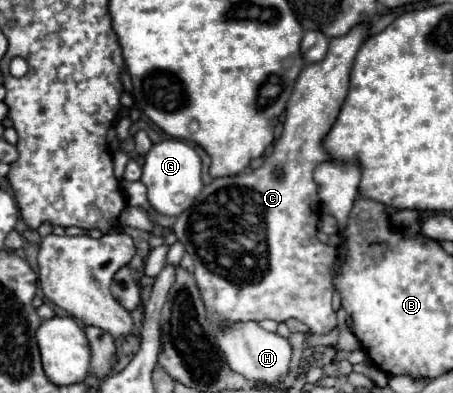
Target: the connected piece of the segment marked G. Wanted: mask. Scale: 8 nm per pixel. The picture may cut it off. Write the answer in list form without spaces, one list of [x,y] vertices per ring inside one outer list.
[[[167,138],[159,144],[153,144],[149,154],[145,156],[143,164],[143,176],[141,182],[147,186],[147,196],[149,204],[165,216],[179,216],[193,204],[193,200],[199,196],[203,190],[203,180],[201,180],[201,158],[199,154],[183,140]]]

